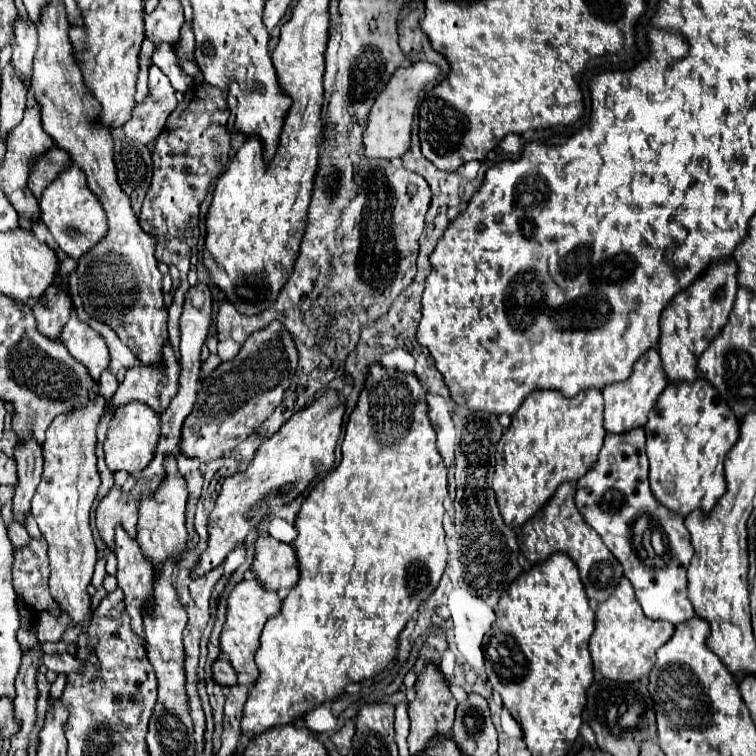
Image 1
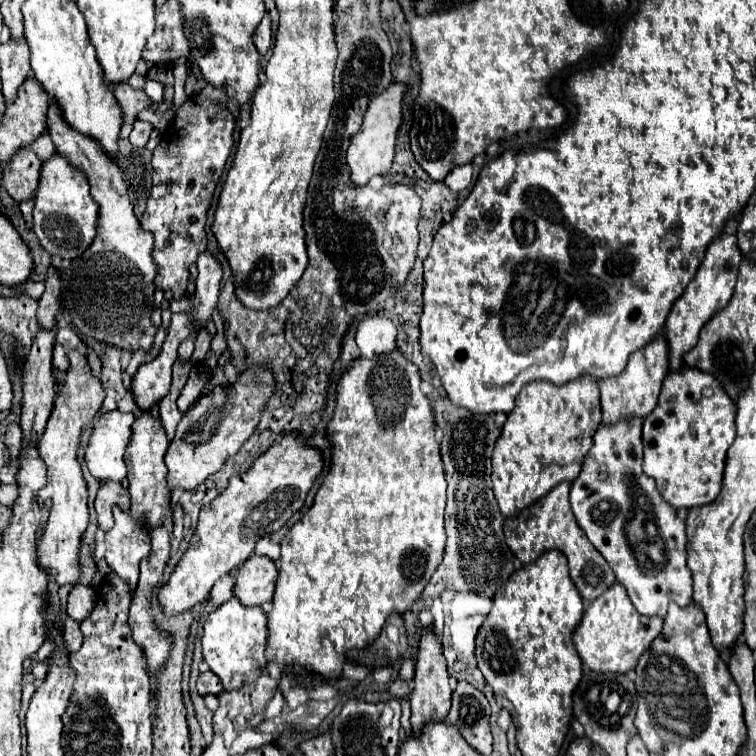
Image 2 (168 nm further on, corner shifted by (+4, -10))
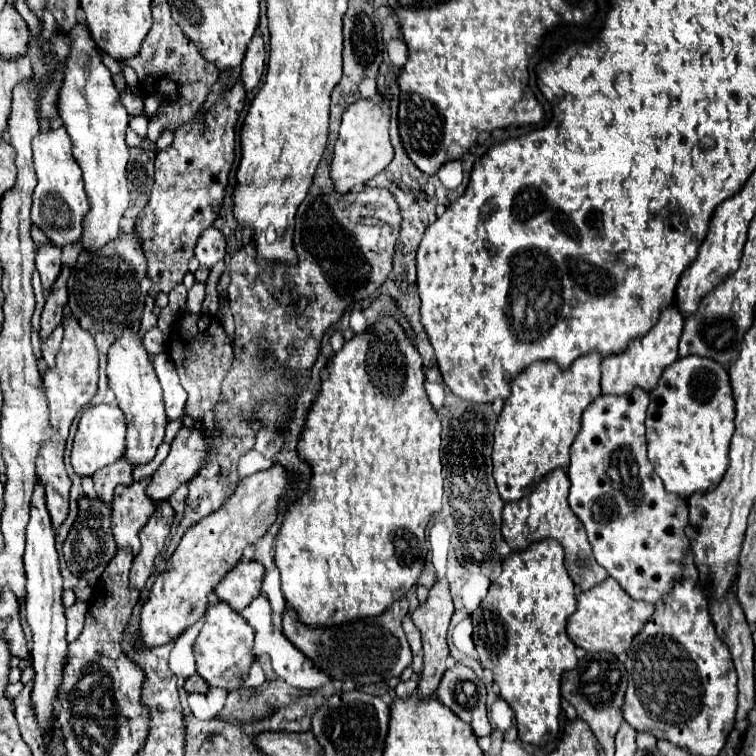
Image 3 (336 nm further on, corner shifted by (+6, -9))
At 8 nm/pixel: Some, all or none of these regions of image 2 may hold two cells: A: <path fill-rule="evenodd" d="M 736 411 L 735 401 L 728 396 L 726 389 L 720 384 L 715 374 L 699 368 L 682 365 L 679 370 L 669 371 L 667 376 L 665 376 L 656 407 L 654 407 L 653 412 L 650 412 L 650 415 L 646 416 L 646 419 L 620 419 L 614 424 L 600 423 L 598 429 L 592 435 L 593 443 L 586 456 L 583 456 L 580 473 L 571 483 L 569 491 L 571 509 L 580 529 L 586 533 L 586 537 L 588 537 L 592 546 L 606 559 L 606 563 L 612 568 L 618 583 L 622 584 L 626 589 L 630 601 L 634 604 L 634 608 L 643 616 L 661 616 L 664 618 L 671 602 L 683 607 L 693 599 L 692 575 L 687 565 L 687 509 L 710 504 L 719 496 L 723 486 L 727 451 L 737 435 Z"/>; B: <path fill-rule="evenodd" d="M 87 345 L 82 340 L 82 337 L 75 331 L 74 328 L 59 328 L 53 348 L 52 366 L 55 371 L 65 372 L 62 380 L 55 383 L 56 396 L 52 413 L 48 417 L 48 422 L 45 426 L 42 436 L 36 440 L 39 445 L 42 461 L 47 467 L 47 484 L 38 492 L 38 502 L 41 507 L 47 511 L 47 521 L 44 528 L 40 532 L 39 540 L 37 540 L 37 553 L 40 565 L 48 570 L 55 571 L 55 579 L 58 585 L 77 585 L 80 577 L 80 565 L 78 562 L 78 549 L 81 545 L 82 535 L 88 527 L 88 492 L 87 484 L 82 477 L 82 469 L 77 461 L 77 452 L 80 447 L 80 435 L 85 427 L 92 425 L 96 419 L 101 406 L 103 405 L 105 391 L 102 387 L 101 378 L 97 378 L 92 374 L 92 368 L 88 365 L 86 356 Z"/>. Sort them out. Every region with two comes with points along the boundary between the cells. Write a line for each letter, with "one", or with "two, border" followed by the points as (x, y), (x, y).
A: two, border (643, 419), (642, 470), (652, 478), (657, 491), (668, 502), (675, 507), (686, 509)
B: two, border (85, 355), (72, 348), (66, 354), (68, 365), (64, 369), (65, 371)

